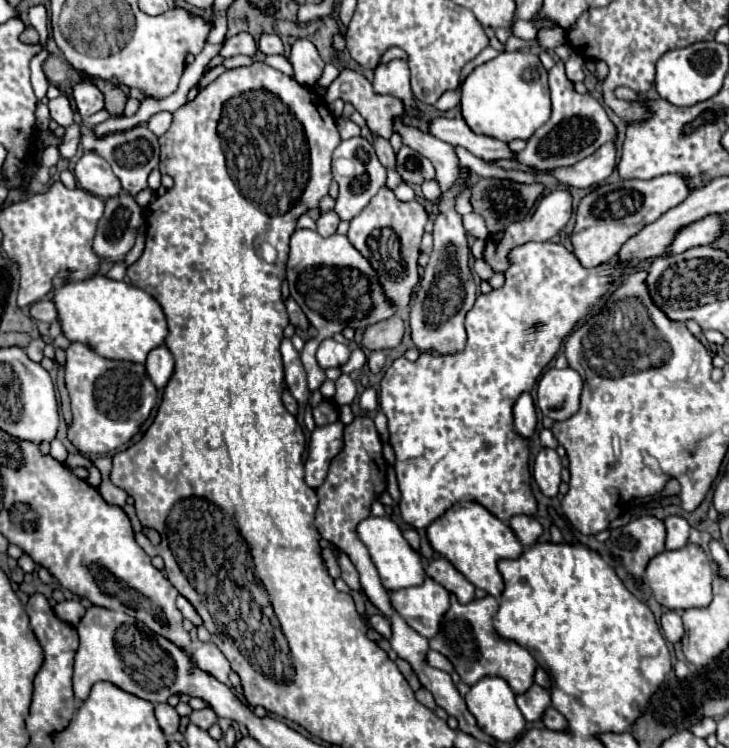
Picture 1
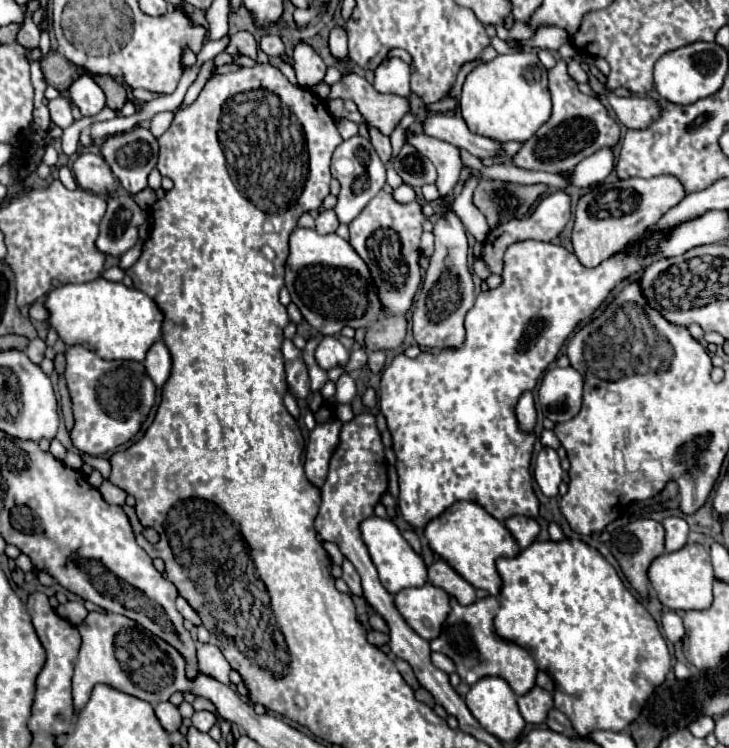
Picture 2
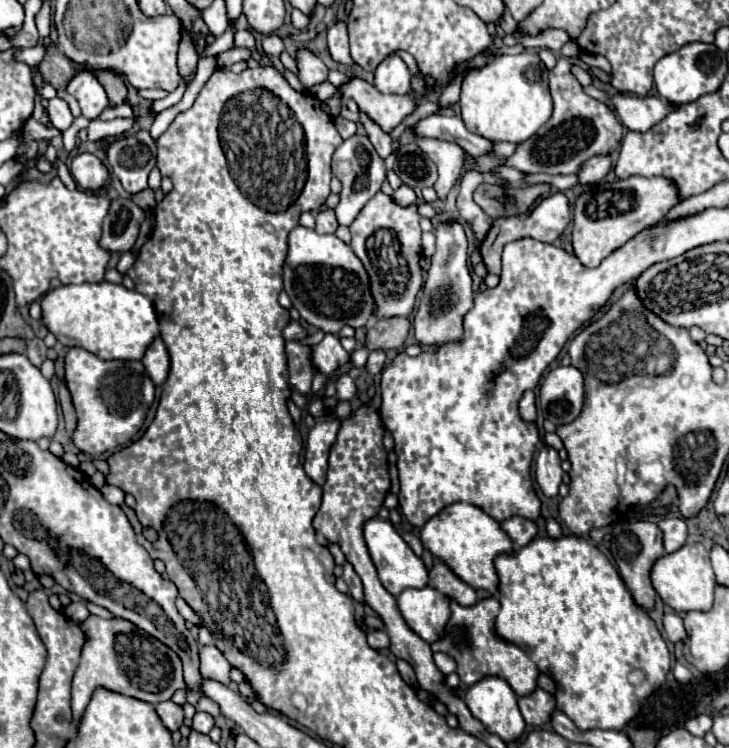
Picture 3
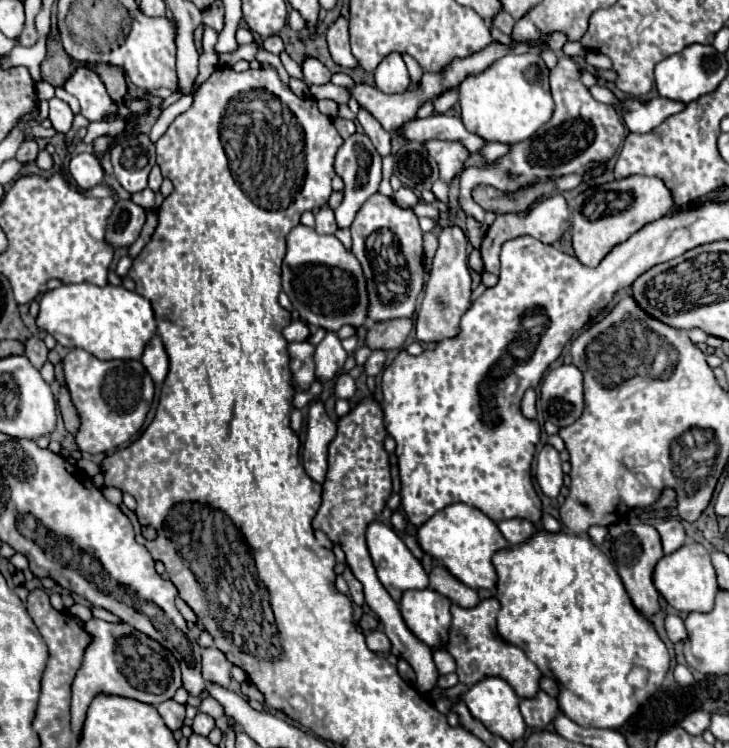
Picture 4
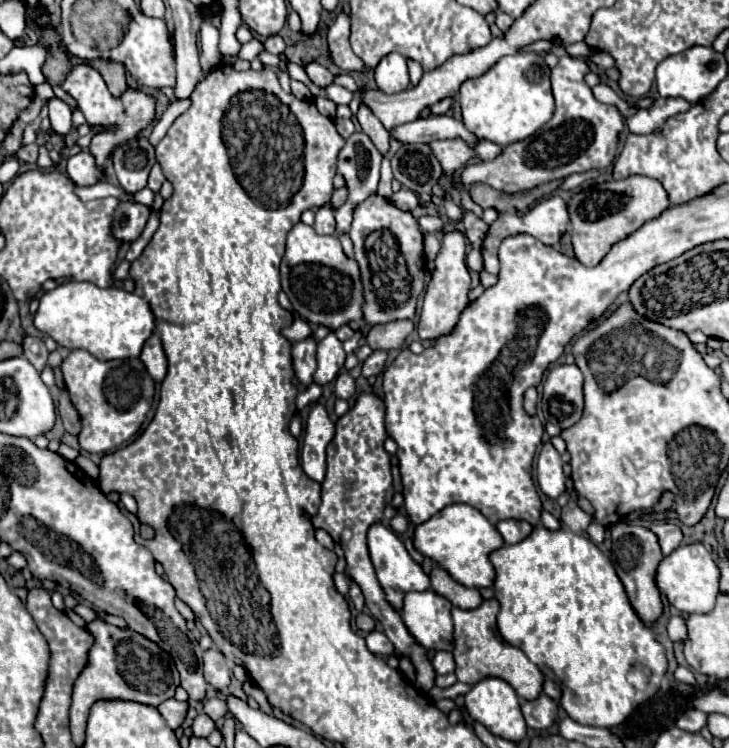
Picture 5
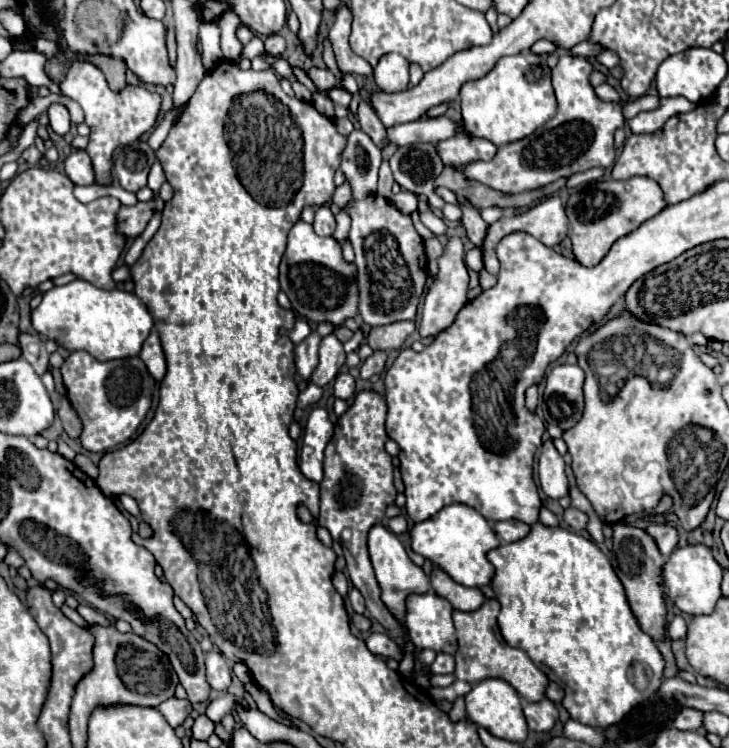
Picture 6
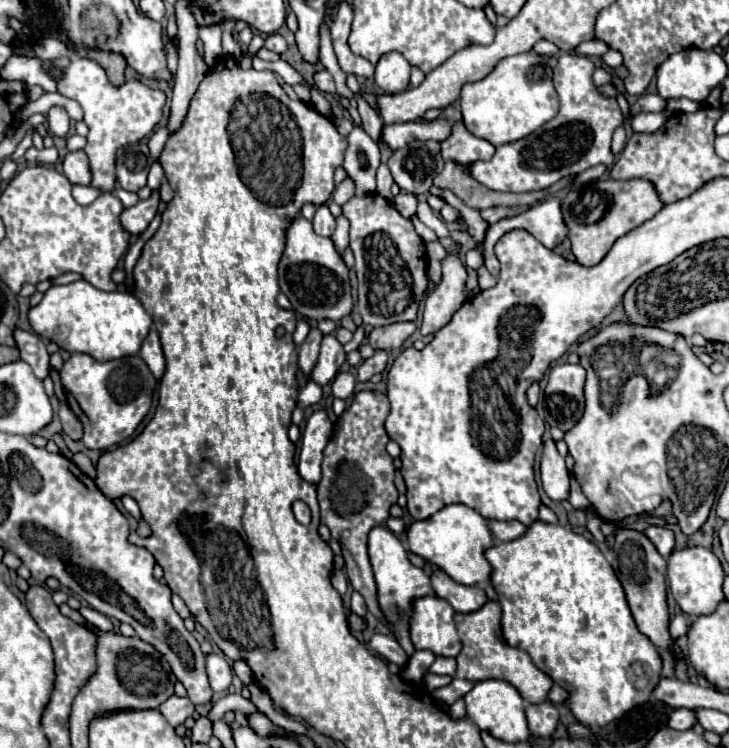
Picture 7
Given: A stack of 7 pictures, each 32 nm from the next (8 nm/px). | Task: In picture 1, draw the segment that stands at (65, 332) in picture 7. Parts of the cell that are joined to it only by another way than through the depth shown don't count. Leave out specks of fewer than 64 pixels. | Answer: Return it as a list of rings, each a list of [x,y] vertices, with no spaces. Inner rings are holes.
[[[94,276],[84,282],[68,282],[54,290],[52,302],[62,334],[70,342],[82,342],[108,360],[144,362],[154,346],[160,346],[168,334],[160,304],[144,290],[106,276]]]

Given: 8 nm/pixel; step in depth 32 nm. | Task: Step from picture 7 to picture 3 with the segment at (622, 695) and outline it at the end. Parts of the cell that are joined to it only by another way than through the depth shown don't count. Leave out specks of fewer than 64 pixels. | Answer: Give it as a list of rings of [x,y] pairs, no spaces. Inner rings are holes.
[[[546,536],[534,538],[510,554],[498,554],[494,566],[500,578],[498,600],[502,606],[496,618],[498,636],[506,642],[520,644],[540,672],[548,672],[554,678],[558,686],[556,706],[578,728],[622,730],[652,694],[650,684],[664,682],[670,670],[670,654],[656,624],[646,610],[636,606],[610,560],[580,536]],[[634,670],[642,670],[642,678],[636,684],[630,680]]]

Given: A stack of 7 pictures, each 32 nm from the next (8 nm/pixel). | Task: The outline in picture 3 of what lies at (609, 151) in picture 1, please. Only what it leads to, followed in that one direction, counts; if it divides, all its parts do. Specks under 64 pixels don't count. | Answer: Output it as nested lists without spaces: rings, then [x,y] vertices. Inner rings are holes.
[[[594,156],[588,162],[584,162],[582,170],[578,172],[580,184],[592,184],[602,180],[610,170],[610,156]]]

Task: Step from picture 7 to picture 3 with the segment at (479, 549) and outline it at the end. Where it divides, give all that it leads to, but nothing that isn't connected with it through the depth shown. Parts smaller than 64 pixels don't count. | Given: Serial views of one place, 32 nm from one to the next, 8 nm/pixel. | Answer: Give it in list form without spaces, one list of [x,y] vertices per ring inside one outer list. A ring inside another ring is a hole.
[[[458,502],[446,506],[438,516],[430,518],[420,530],[422,546],[428,548],[440,562],[444,562],[462,582],[472,588],[484,588],[492,594],[498,592],[498,574],[494,570],[494,558],[502,552],[512,552],[514,544],[504,534],[500,524],[482,512],[478,506]]]

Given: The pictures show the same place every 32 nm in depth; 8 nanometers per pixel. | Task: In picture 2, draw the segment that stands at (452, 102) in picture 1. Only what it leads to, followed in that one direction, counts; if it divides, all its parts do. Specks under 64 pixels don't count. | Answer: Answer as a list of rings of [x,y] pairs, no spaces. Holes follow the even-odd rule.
[[[444,96],[441,100],[427,106],[427,109],[433,112],[446,112],[454,109],[459,102],[459,99]]]

